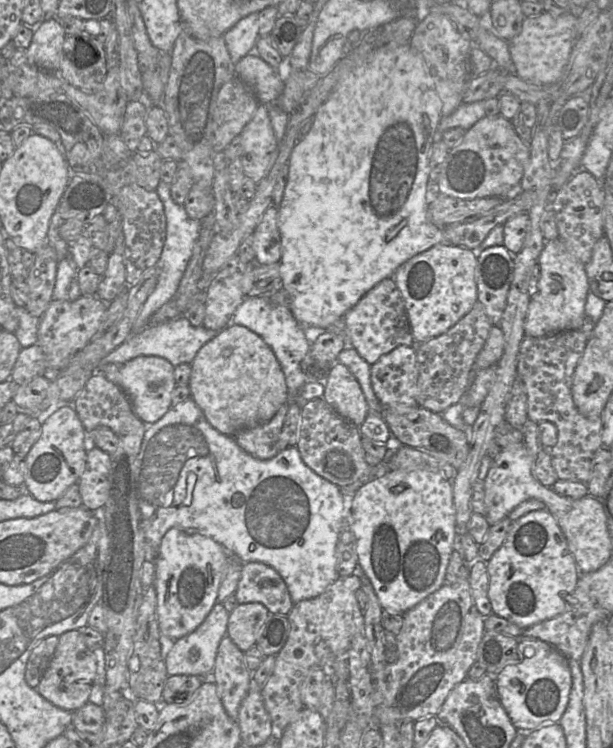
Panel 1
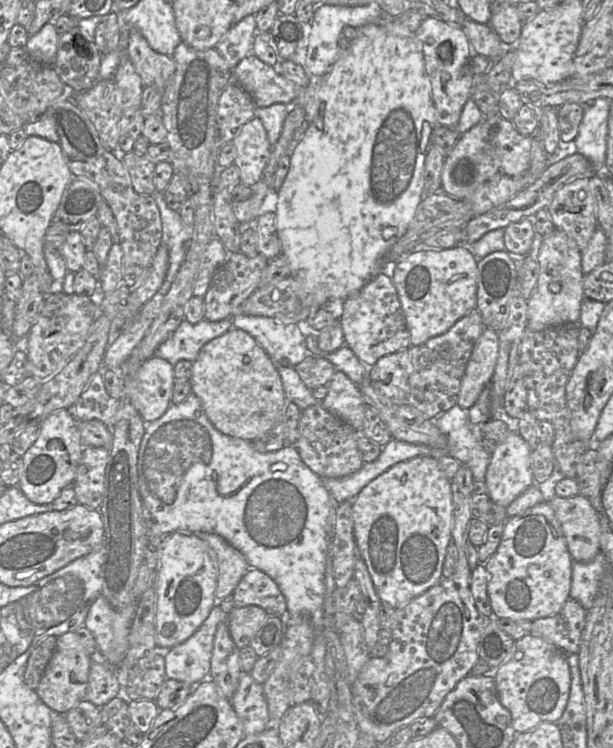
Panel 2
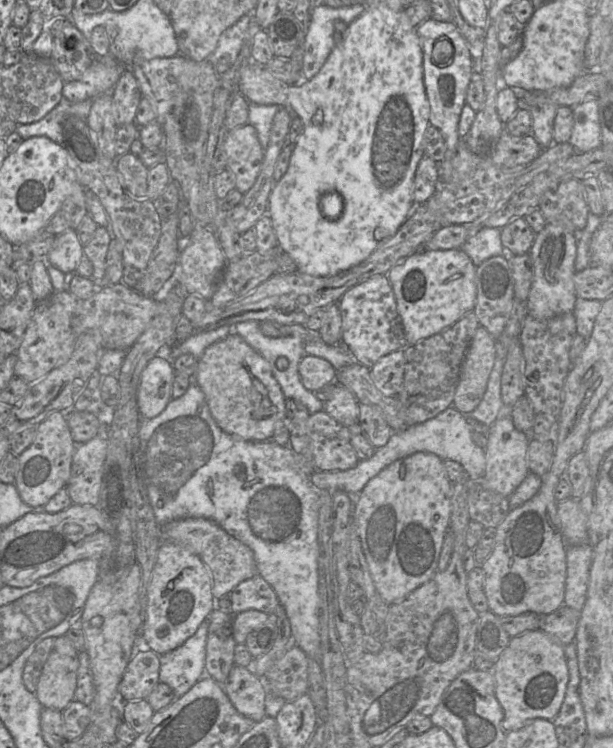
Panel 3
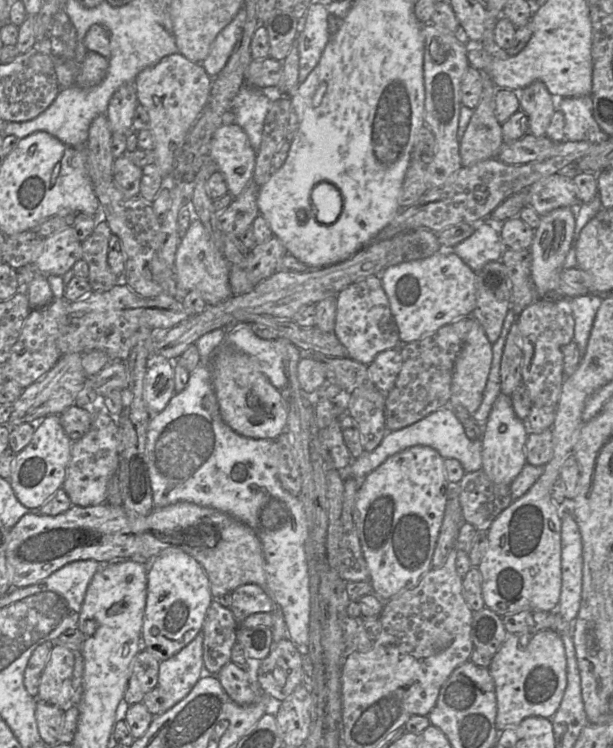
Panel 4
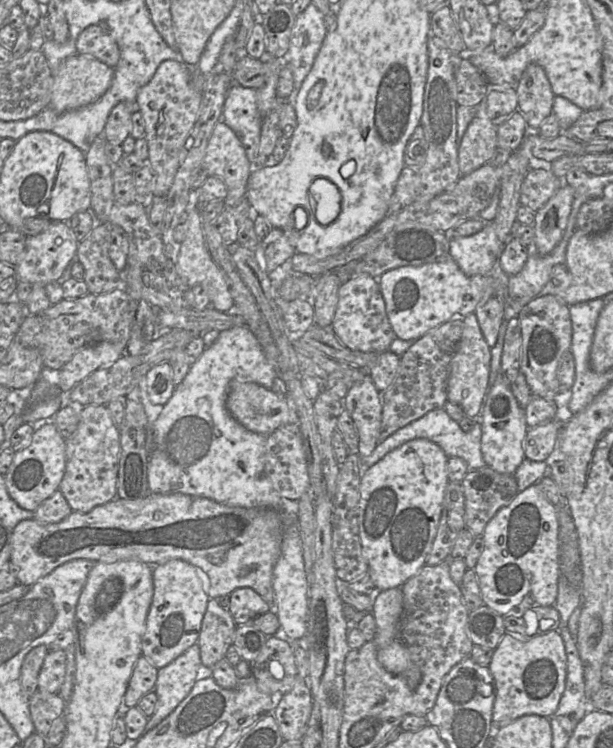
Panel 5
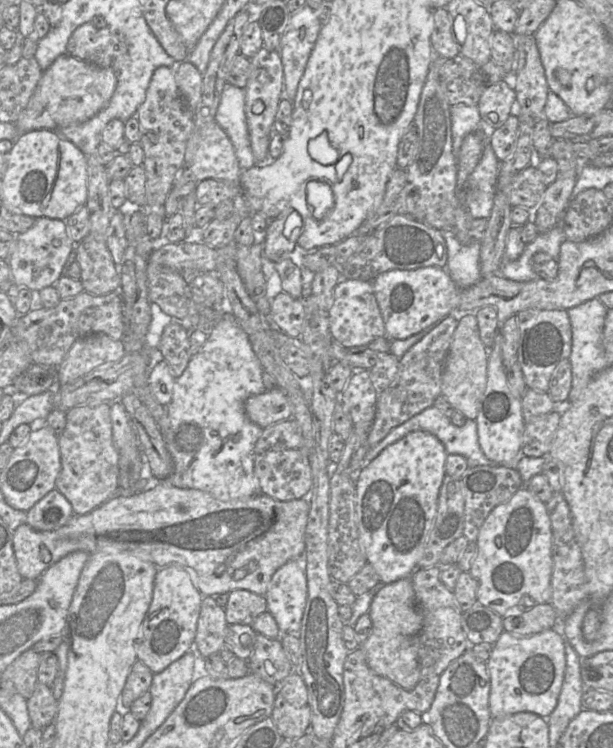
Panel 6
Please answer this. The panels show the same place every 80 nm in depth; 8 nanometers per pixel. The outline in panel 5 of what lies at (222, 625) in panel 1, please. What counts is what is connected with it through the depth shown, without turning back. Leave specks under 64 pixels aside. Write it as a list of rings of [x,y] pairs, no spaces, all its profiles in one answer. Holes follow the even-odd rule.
[[[195,643],[171,663],[158,669],[154,687],[157,703],[148,719],[146,732],[157,726],[187,697],[197,681],[201,665],[200,649]]]

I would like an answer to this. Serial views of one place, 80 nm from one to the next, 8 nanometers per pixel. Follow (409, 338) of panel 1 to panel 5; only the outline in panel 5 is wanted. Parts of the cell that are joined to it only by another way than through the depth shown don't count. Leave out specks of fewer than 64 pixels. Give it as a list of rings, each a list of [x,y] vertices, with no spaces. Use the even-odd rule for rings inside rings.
[[[356,274],[342,281],[338,289],[338,303],[331,328],[347,348],[361,352],[381,353],[389,350],[395,333],[386,314],[379,277],[369,274]]]

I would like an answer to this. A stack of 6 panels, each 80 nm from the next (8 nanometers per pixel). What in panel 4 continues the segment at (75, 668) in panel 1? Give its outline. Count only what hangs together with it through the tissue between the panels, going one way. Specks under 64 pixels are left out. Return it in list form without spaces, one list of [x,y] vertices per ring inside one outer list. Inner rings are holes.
[[[54,644],[41,674],[37,699],[64,711],[70,707],[74,665],[74,652]]]

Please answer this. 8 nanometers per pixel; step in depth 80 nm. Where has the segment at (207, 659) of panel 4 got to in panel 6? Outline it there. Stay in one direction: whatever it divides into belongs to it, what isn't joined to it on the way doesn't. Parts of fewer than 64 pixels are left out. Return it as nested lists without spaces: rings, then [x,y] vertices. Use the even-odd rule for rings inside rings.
[[[203,596],[194,651],[203,658],[219,653],[225,643],[228,626],[225,609],[219,607],[212,596]]]

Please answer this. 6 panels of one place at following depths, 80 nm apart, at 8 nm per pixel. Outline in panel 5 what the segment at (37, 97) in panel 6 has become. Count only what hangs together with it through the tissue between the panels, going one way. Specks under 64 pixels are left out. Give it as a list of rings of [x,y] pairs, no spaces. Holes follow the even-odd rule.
[[[74,54],[64,59],[53,74],[49,107],[56,113],[64,113],[93,103],[110,87],[114,68],[107,66],[91,55]]]

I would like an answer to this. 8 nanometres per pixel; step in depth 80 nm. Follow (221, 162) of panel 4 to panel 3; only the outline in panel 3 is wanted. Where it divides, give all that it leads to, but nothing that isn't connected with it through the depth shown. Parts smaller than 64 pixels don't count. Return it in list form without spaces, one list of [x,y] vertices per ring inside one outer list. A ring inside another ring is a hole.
[[[247,123],[227,132],[223,147],[227,169],[235,178],[235,188],[244,194],[253,186],[264,158],[256,129]]]

